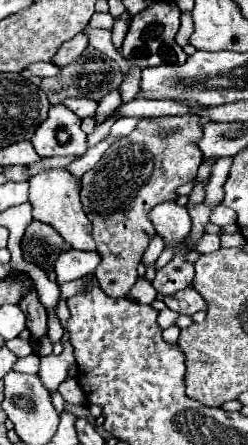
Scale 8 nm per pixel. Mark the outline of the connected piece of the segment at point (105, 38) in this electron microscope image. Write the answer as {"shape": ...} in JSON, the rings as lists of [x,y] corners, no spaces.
{"shape":[[[85,26],[83,28],[83,32],[85,32],[85,36],[89,38],[89,44],[91,46],[95,46],[99,52],[103,52],[105,56],[109,56],[109,58],[113,58],[115,62],[119,62],[119,66],[121,66],[121,70],[123,70],[123,74],[127,74],[127,62],[121,58],[121,54],[115,50],[115,46],[113,46],[113,42],[111,42],[111,32],[109,30],[99,30],[99,28],[93,28],[93,26]]]}

